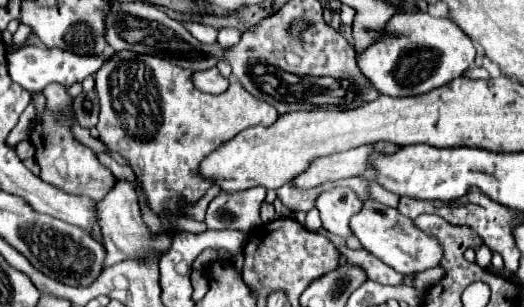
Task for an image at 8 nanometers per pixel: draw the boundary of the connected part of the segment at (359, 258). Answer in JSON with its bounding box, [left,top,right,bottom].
[316,227,402,286]

